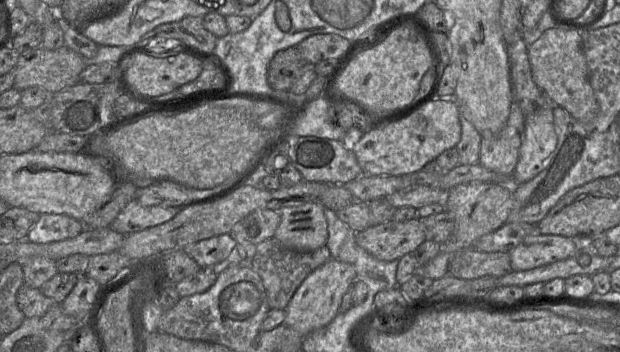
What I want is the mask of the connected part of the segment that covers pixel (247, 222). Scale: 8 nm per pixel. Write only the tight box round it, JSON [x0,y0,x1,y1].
[230,209,279,245]

